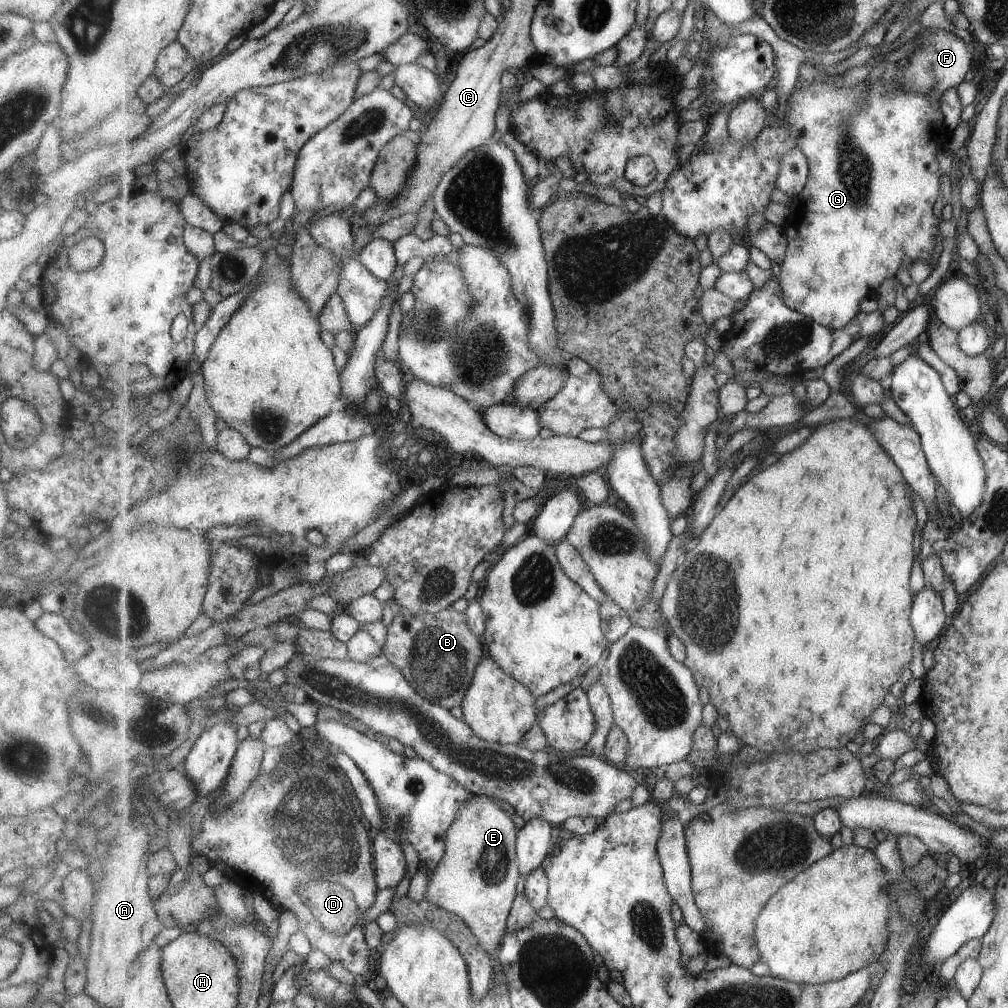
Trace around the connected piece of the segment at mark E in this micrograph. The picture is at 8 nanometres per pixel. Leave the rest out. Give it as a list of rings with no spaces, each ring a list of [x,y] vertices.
[[[474,795],[466,805],[463,805],[458,812],[457,821],[448,830],[446,853],[433,876],[430,877],[426,896],[426,903],[441,905],[460,916],[471,927],[479,946],[494,961],[495,970],[500,964],[498,952],[508,931],[508,918],[518,895],[520,875],[516,855],[516,838],[520,830],[517,830],[515,822],[509,816],[499,804],[489,800],[487,795]]]

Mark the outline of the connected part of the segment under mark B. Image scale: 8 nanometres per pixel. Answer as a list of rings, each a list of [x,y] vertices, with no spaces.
[[[395,607],[382,650],[423,698],[444,706],[448,711],[462,706],[480,658],[487,653],[481,636],[469,630],[467,616],[453,608],[443,609],[437,614],[417,614],[408,608]]]

